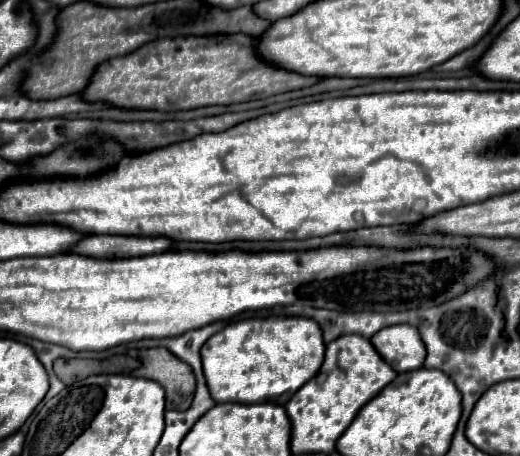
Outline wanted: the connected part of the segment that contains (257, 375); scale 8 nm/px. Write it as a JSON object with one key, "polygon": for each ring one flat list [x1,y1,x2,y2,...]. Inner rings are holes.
{"polygon":[[269,317,269,319,247,319,239,323,229,323,223,331,213,335,201,347,203,373,211,391,211,397,217,403,279,403,285,405,287,399,299,387,303,387,321,367,325,359,325,341,319,325,313,319,305,317]]}

